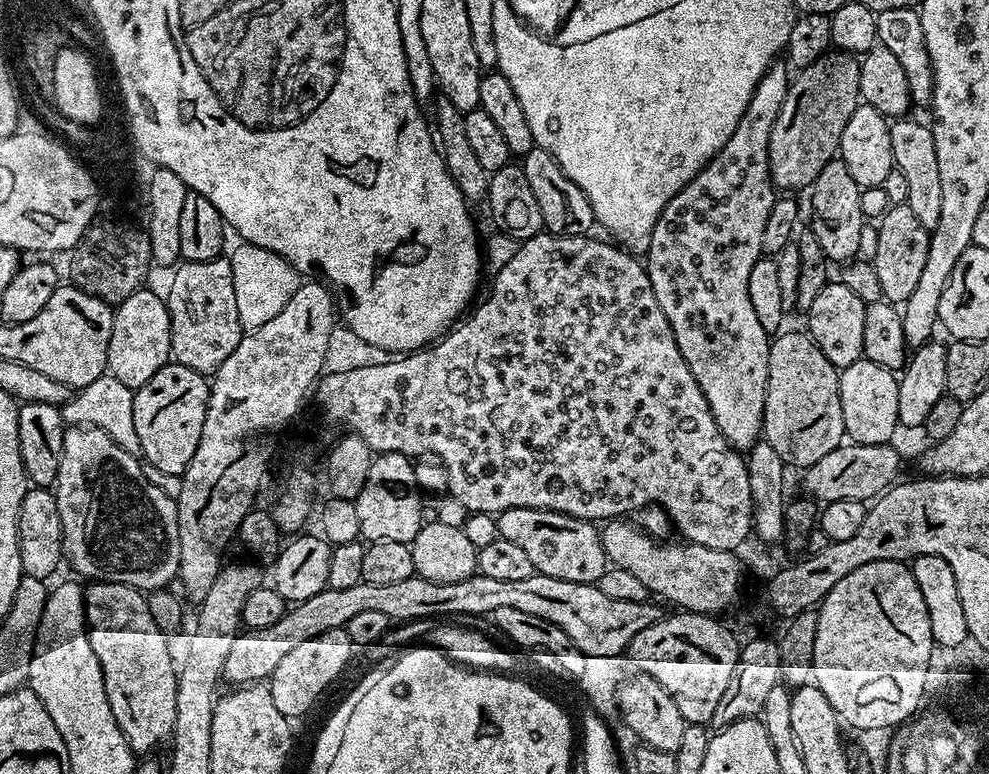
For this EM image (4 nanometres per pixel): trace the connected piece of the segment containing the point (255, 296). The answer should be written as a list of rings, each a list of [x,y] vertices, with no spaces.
[[[243,242],[237,243],[237,245],[237,248],[230,252],[232,273],[234,274],[234,298],[238,298],[240,325],[245,330],[251,330],[258,326],[266,326],[266,322],[270,322],[270,318],[274,318],[274,314],[278,314],[278,310],[282,310],[282,306],[286,306],[286,302],[290,302],[290,298],[302,283],[302,277],[281,256],[274,254],[270,250]]]

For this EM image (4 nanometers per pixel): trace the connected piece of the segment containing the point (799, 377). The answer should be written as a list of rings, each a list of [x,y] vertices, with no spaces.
[[[803,331],[786,332],[768,345],[768,393],[762,436],[778,450],[785,465],[797,464],[797,469],[803,470],[845,443],[840,378],[838,369],[818,350],[811,336]]]

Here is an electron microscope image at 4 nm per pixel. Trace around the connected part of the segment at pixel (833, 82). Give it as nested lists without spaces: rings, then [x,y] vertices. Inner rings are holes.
[[[836,50],[795,73],[774,130],[770,130],[768,170],[777,189],[807,189],[814,183],[822,174],[822,166],[839,153],[842,130],[846,130],[859,100],[860,60],[855,55]]]

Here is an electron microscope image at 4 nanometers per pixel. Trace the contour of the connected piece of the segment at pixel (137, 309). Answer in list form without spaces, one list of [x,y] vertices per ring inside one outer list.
[[[142,286],[130,298],[115,305],[112,313],[110,346],[108,347],[107,371],[122,382],[123,386],[138,389],[146,386],[164,364],[169,363],[172,355],[172,327],[170,314],[163,295],[151,292]]]

